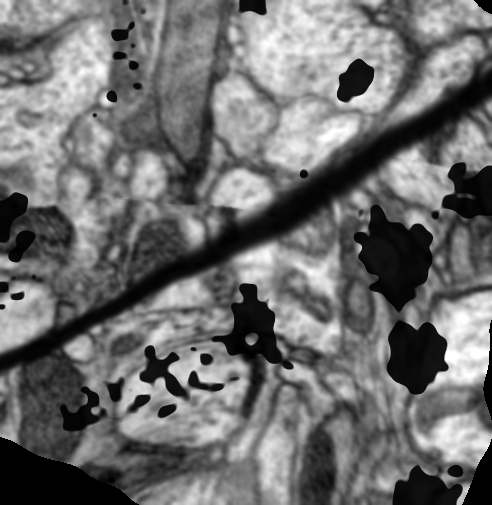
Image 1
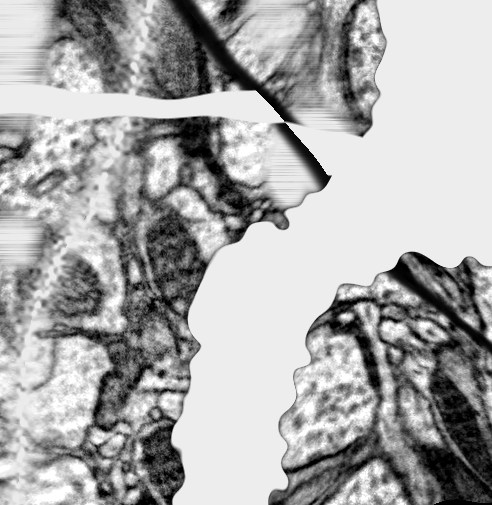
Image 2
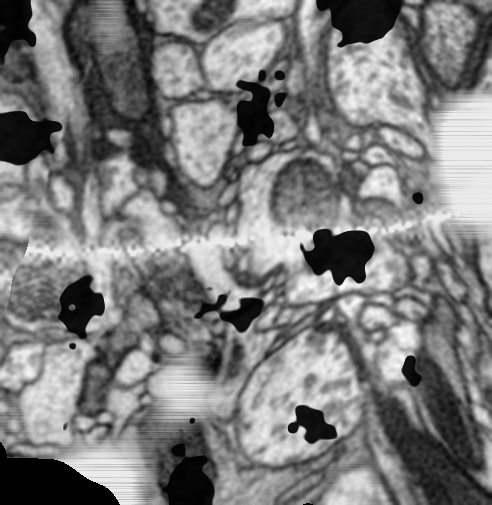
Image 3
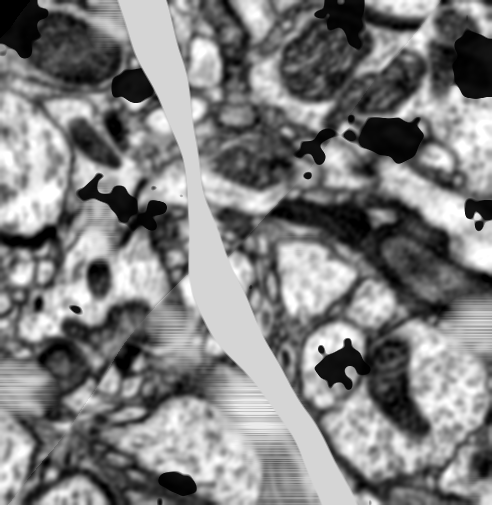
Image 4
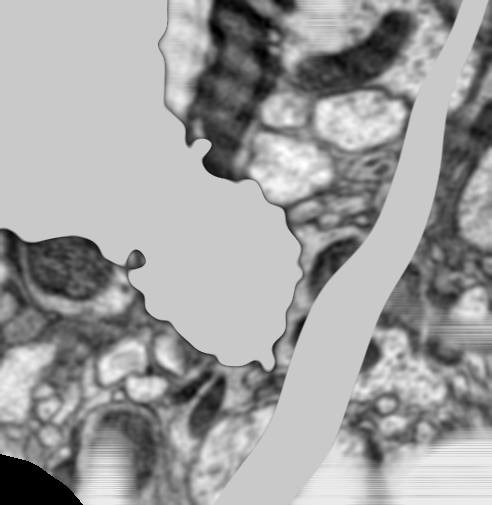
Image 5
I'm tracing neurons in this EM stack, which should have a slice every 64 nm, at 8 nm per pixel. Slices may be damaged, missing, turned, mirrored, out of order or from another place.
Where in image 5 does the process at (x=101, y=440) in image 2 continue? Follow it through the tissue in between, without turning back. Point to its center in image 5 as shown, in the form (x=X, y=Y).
(x=43, y=391)

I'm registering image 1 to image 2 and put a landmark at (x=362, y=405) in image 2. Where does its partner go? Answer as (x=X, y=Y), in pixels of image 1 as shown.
(x=223, y=424)

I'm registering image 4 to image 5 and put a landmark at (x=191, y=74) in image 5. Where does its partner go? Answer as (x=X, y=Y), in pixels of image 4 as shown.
(x=450, y=235)

